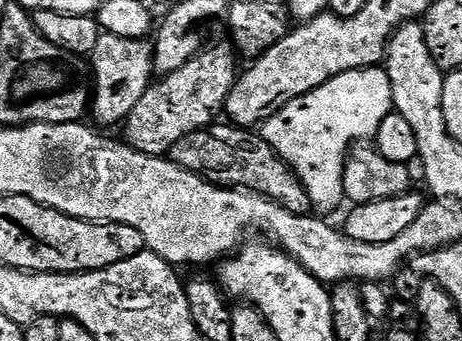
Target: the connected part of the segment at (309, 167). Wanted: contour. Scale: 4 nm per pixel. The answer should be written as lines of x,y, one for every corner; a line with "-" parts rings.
383,66
363,67
357,71
347,71
330,81
326,81
318,89
298,97
286,104
281,111
274,113
264,123
259,124
258,134
263,137
276,153
288,162
290,169
302,181
306,193
310,193
310,201
317,212
336,211
344,198
344,162
354,145
371,140
378,133
378,125
393,114
392,86
387,70

